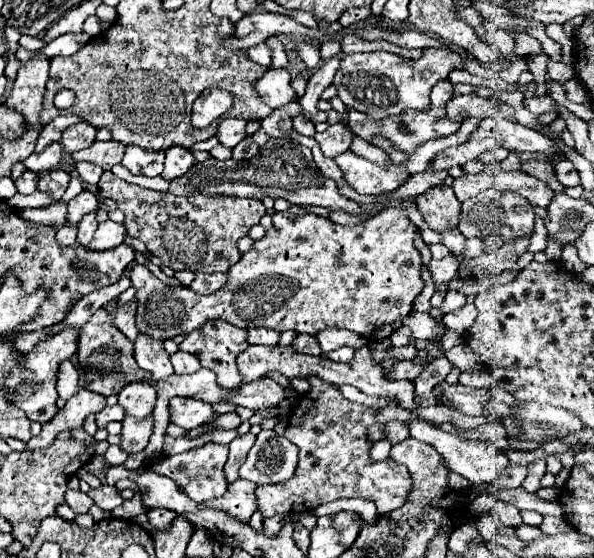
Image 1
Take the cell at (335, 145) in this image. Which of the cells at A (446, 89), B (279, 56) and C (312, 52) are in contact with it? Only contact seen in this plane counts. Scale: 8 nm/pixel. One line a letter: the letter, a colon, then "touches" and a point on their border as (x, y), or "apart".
A: touches (351, 129)
B: apart
C: apart

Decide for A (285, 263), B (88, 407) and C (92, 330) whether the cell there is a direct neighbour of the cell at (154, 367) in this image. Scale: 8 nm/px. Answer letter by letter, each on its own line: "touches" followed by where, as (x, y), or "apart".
A: touches (151, 337)
B: apart
C: touches (140, 366)

